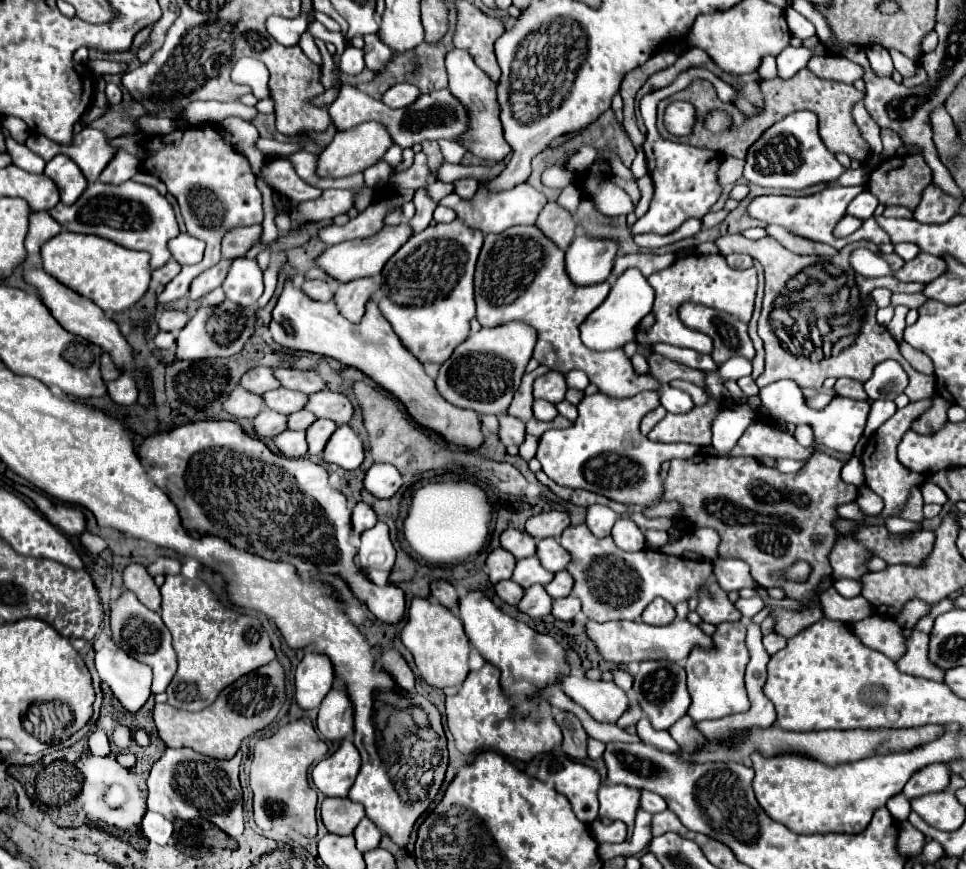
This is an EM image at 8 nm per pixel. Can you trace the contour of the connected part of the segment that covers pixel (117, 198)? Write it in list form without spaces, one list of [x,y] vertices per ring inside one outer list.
[[[132,180],[118,184],[118,186],[94,182],[84,190],[84,194],[72,206],[64,206],[62,202],[58,202],[52,210],[48,210],[48,214],[62,228],[66,228],[70,232],[96,234],[96,236],[108,238],[124,248],[148,252],[152,256],[152,260],[150,260],[152,270],[164,266],[172,258],[172,254],[168,250],[168,240],[176,238],[180,234],[174,210],[168,204],[168,200],[162,194],[158,194],[156,188],[138,184]]]

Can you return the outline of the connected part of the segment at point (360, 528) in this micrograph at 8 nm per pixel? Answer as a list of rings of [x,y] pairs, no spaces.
[[[358,502],[352,510],[352,526],[354,526],[354,536],[360,536],[364,530],[372,528],[376,524],[376,514],[372,506],[366,502]]]

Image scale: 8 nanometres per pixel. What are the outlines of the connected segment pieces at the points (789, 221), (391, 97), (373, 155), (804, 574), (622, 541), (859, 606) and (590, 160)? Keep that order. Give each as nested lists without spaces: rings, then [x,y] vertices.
[[[828,186],[822,192],[814,194],[814,196],[806,196],[806,198],[790,198],[790,196],[758,196],[752,200],[752,204],[748,206],[748,212],[752,218],[762,220],[766,224],[780,224],[786,226],[790,232],[804,236],[808,240],[816,240],[816,242],[824,242],[834,246],[836,250],[844,248],[850,242],[858,242],[858,240],[870,240],[874,244],[886,244],[890,242],[888,234],[880,228],[880,226],[862,226],[858,228],[854,234],[850,234],[848,238],[836,238],[834,236],[834,228],[840,222],[840,218],[846,216],[846,208],[852,202],[854,196],[858,196],[860,192],[864,192],[864,186],[852,186],[852,188],[842,188],[842,186]]]
[[[404,82],[404,84],[392,86],[392,88],[384,94],[382,102],[384,102],[386,106],[390,106],[390,108],[406,108],[406,106],[414,104],[420,94],[422,94],[422,92],[418,90],[418,86]]]
[[[364,122],[362,126],[356,126],[354,130],[338,132],[334,136],[334,140],[326,146],[326,150],[320,154],[318,174],[338,178],[338,176],[350,176],[350,174],[356,174],[356,172],[364,172],[368,166],[382,160],[382,156],[386,154],[386,150],[392,144],[394,142],[392,142],[386,126],[382,126],[380,122]]]
[[[798,560],[796,564],[788,566],[788,568],[782,572],[782,576],[784,580],[788,580],[788,582],[806,582],[806,578],[810,576],[810,572],[812,572],[810,564]]]
[[[626,516],[614,524],[612,538],[626,552],[638,552],[638,550],[646,548],[646,538],[644,538],[642,530]]]
[[[832,586],[820,592],[820,602],[822,602],[822,610],[824,610],[826,618],[840,620],[846,624],[864,620],[874,614],[874,608],[870,606],[870,602],[866,602],[866,598],[858,596],[858,598],[848,600],[848,598],[840,596]]]
[[[583,146],[576,154],[571,156],[566,162],[566,168],[574,172],[584,172],[596,161],[597,152],[590,146]]]

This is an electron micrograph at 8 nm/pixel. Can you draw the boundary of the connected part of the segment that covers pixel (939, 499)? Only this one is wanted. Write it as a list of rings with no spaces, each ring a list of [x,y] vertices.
[[[924,482],[920,490],[922,490],[922,496],[924,496],[926,504],[944,504],[948,500],[944,490],[940,486],[936,486],[934,482]]]

